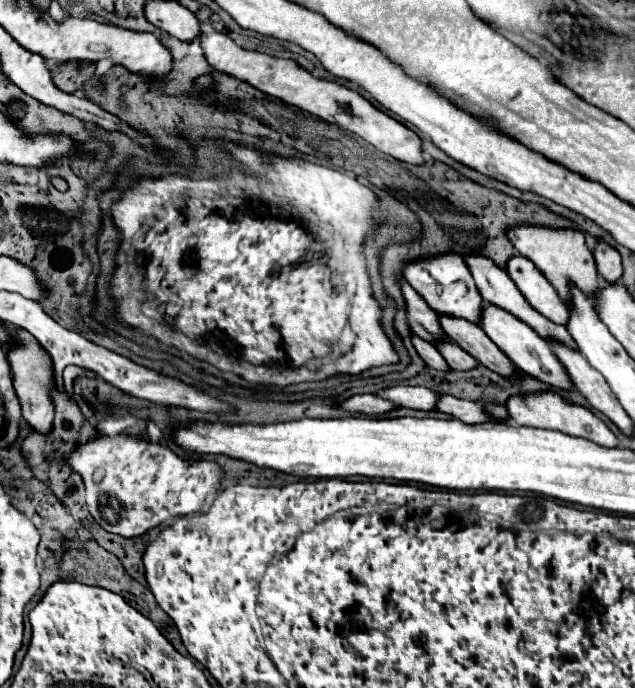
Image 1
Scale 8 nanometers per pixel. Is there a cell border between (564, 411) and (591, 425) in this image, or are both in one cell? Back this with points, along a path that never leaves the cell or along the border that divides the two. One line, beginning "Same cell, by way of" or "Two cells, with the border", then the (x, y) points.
Same cell, by way of (579, 413)

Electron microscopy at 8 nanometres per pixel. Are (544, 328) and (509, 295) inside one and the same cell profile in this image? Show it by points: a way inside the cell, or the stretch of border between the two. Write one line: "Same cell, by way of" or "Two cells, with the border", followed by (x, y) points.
Same cell, by way of (525, 312)

